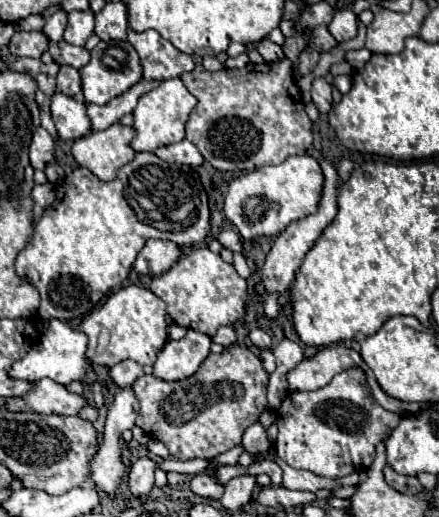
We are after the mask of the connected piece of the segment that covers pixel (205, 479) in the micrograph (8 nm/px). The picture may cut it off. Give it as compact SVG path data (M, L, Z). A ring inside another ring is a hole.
M202 472L196 474L190 482L190 490L202 498L212 498L212 500L220 500L224 494L224 484L216 482L212 472Z

